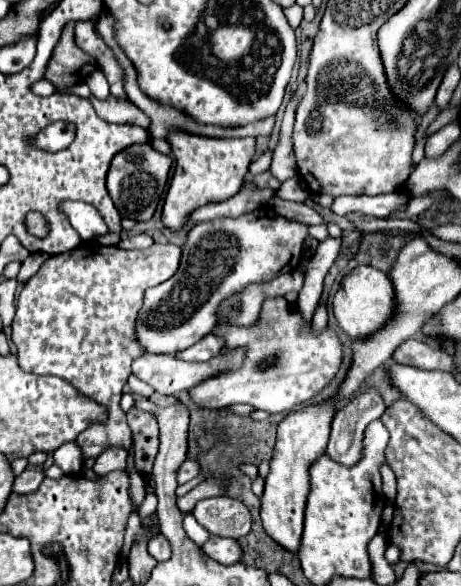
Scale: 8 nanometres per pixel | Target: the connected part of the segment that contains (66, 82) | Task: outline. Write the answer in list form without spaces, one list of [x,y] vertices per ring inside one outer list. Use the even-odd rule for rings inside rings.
[[[68,22],[61,33],[61,42],[57,43],[49,60],[44,78],[57,88],[67,88],[85,80],[97,64],[89,54],[85,54],[77,44],[74,35],[75,22]]]

